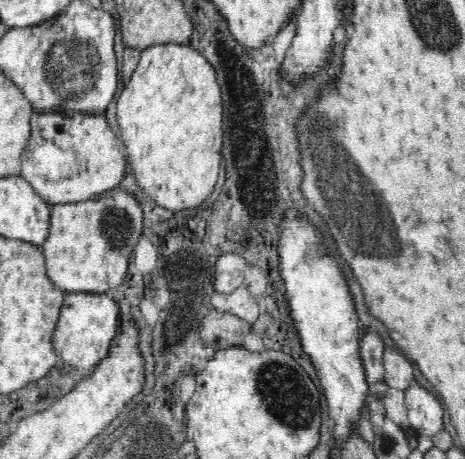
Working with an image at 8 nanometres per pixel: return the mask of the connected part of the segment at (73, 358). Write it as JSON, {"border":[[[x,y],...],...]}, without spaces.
{"border":[[[67,293],[53,334],[52,342],[56,356],[66,366],[70,364],[78,370],[91,371],[108,356],[112,338],[116,336],[119,318],[120,310],[109,293]]]}

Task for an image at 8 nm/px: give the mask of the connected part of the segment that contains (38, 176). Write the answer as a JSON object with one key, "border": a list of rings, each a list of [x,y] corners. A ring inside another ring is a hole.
{"border":[[[33,112],[30,138],[21,154],[20,175],[50,206],[70,205],[88,201],[92,197],[98,197],[99,194],[118,187],[125,176],[124,162],[126,158],[122,142],[118,141],[116,135],[112,133],[105,115],[76,114],[75,117],[68,118],[64,112],[61,114]]]}

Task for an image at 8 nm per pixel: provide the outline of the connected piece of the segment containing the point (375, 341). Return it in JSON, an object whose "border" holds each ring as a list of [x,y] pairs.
{"border":[[[367,331],[360,336],[359,353],[360,357],[363,358],[364,373],[367,374],[368,386],[385,378],[384,349],[382,336],[378,332]]]}

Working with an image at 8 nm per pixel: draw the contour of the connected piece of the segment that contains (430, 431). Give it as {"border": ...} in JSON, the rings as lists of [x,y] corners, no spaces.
{"border":[[[418,381],[405,390],[409,426],[421,436],[432,438],[443,427],[442,404]]]}

